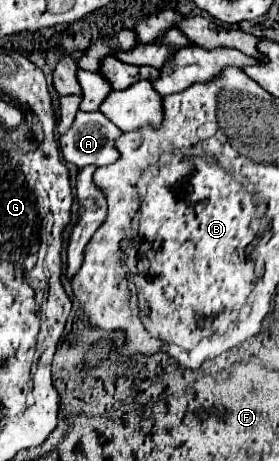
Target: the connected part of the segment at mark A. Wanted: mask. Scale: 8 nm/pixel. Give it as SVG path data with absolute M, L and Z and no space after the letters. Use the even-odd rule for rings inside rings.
M80 111L70 133L60 137L64 161L74 163L76 167L110 165L120 159L120 153L114 147L114 141L120 135L122 131L104 113Z

